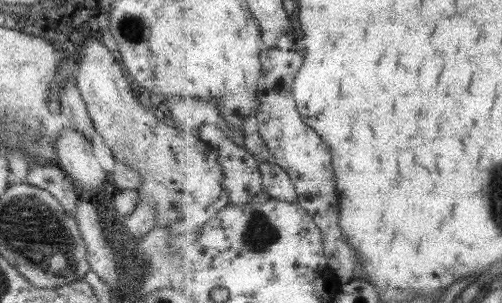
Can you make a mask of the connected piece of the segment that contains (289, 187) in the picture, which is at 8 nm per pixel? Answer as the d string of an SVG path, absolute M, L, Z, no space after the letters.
M261 162L264 176L264 189L268 189L275 199L297 202L299 192L289 172L276 163Z

